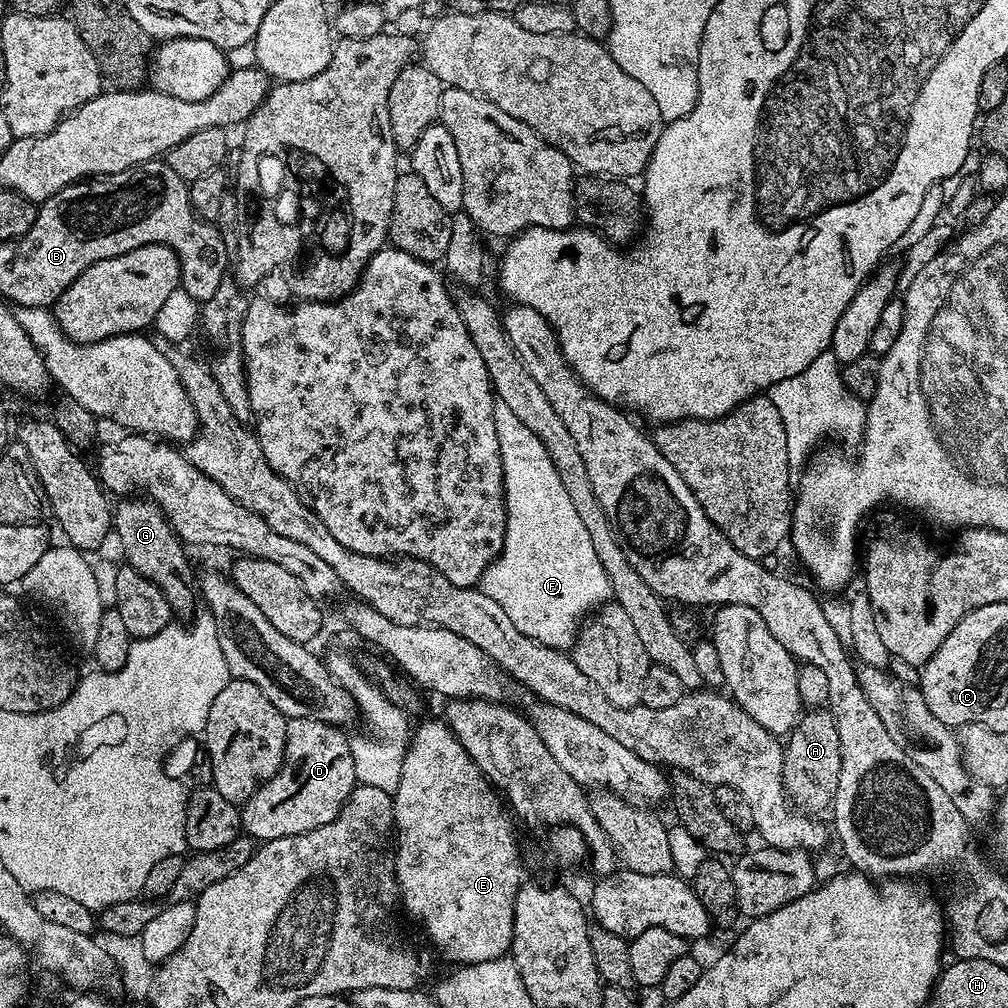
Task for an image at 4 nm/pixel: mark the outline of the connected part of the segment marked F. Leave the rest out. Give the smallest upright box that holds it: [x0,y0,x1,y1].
[478,400,612,650]

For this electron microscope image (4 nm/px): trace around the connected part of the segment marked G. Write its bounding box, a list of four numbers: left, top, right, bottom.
[114,494,198,617]

